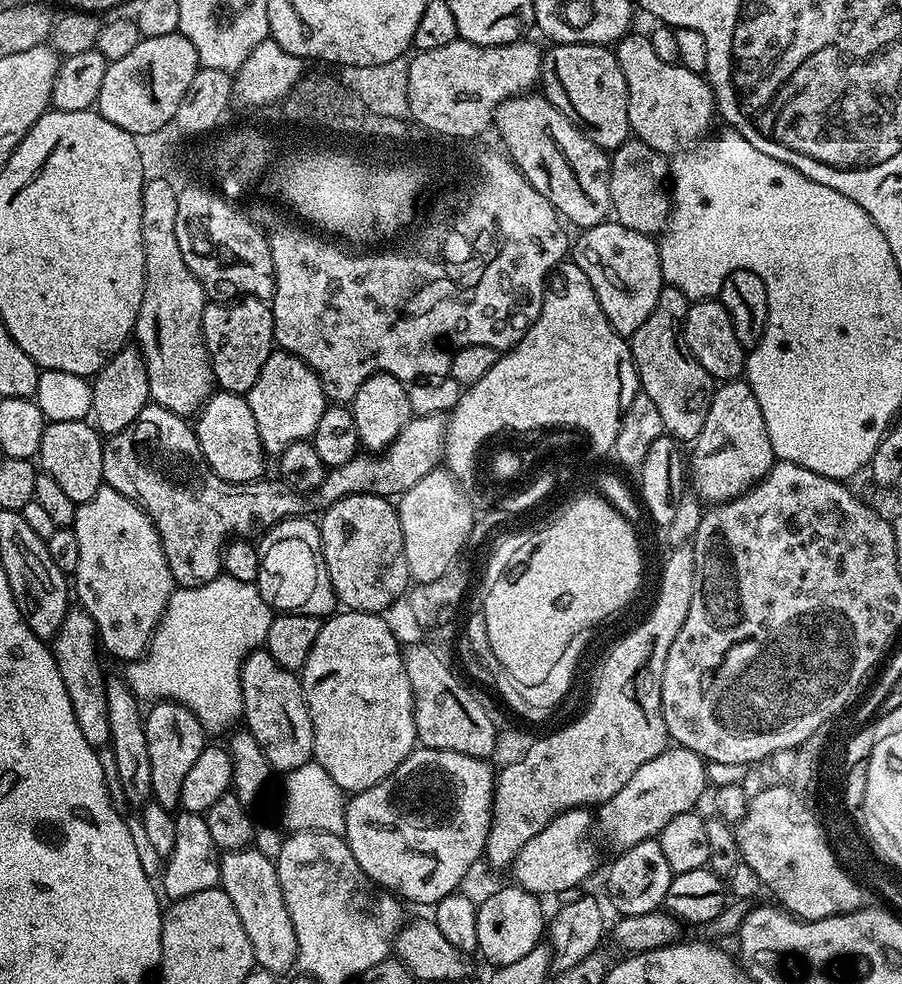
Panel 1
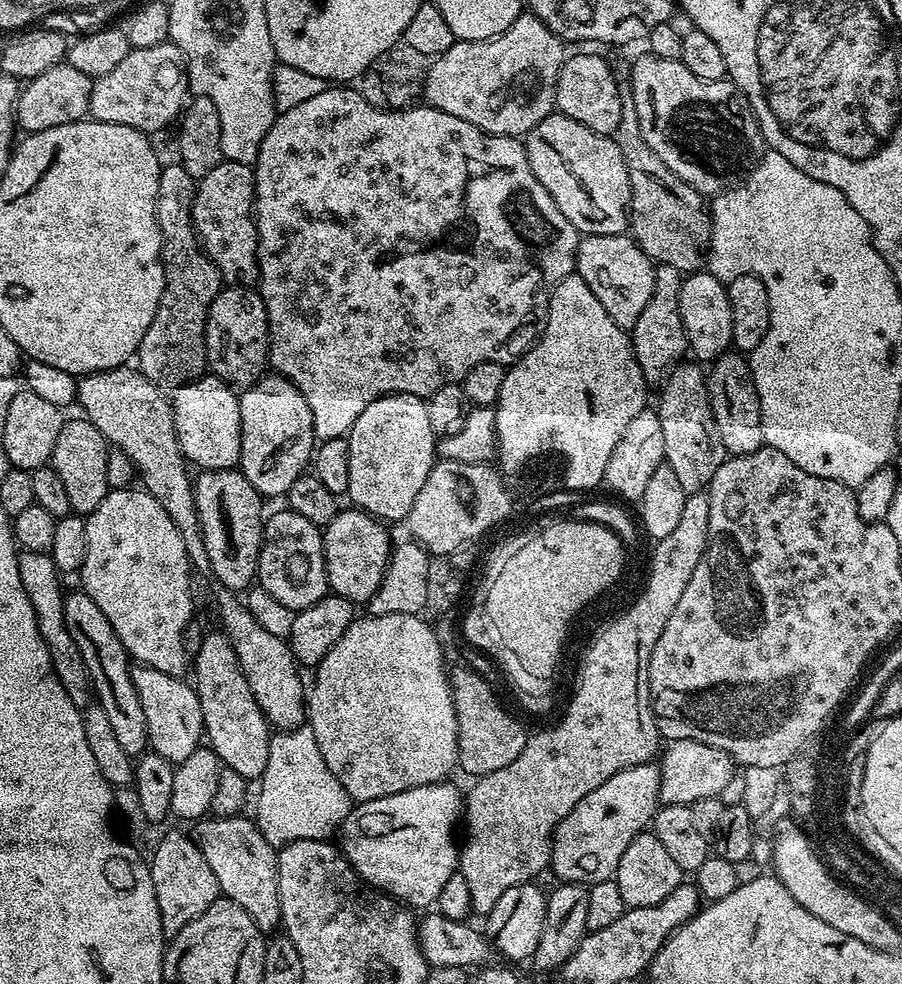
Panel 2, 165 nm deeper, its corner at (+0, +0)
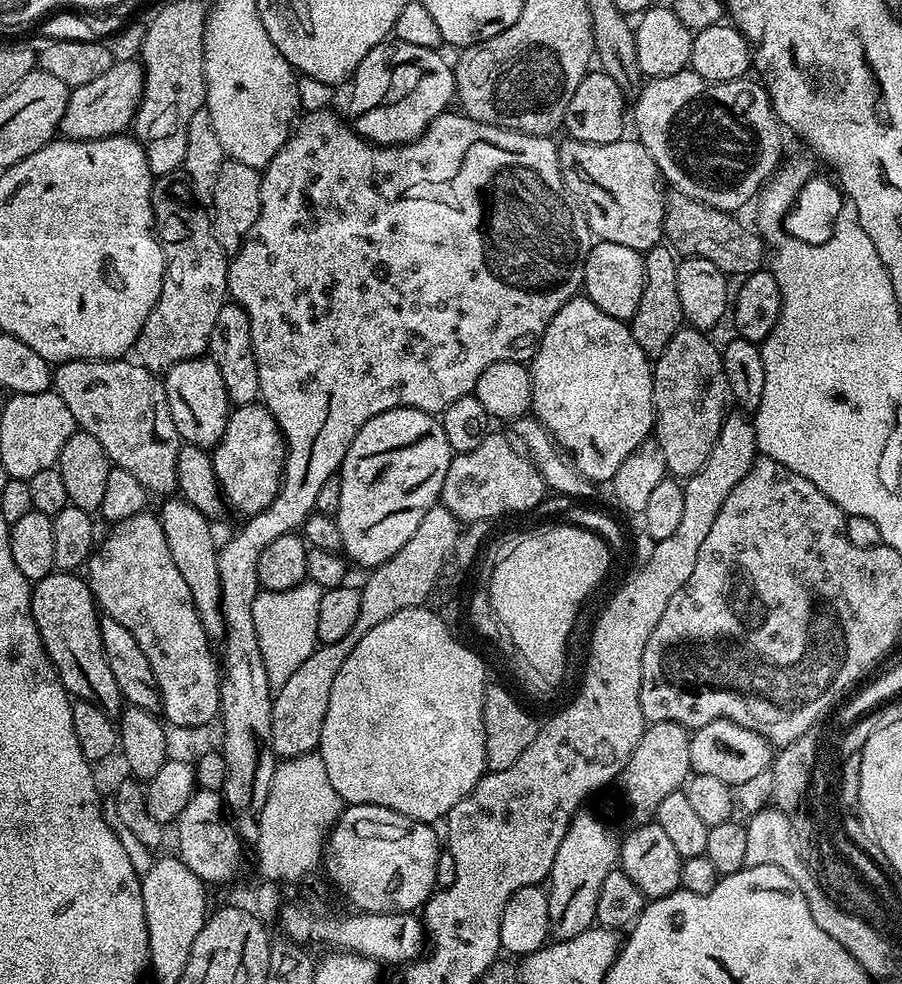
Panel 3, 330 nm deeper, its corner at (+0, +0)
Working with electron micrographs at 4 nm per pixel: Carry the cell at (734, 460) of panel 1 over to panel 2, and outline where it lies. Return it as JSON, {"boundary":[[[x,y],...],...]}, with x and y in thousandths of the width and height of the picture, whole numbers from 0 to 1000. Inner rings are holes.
{"boundary":[[[808,356],[788,367],[783,385],[792,429],[796,433],[796,445],[800,445],[804,460],[822,463],[848,454],[840,396],[834,387],[828,365],[819,357]]]}

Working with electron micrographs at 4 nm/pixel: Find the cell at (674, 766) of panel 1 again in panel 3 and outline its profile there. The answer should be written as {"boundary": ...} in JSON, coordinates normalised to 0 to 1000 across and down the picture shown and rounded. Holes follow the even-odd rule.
{"boundary":[[[793,732],[771,741],[765,748],[767,785],[787,787],[800,795],[817,799],[853,783],[858,767],[857,757],[836,742],[827,742],[808,732]]]}

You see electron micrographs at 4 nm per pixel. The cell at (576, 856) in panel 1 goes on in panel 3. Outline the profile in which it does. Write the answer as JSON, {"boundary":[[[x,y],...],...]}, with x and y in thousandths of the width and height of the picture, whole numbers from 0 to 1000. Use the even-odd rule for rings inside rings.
{"boundary":[[[752,734],[720,735],[714,741],[698,774],[688,783],[685,790],[687,805],[692,813],[714,829],[726,826],[729,815],[735,815],[742,807],[755,804],[767,785],[765,778],[765,744]]]}

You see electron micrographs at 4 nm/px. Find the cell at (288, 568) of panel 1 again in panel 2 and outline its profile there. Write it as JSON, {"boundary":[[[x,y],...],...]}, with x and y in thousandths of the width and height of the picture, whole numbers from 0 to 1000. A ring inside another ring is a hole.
{"boundary":[[[323,518],[314,519],[306,520],[303,524],[300,521],[293,529],[293,554],[288,560],[286,593],[287,597],[294,598],[300,606],[308,608],[313,616],[331,620],[339,616],[348,616],[348,612],[365,605],[364,584],[359,574],[359,546],[356,538],[348,530],[335,526],[335,522]]]}

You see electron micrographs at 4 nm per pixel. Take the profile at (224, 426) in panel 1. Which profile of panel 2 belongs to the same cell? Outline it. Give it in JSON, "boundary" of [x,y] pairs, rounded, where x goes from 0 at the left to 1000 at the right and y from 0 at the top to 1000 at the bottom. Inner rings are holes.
{"boundary":[[[227,380],[194,395],[188,408],[197,453],[210,473],[218,472],[222,478],[246,478],[265,473],[268,457],[266,403],[256,390],[238,380]]]}

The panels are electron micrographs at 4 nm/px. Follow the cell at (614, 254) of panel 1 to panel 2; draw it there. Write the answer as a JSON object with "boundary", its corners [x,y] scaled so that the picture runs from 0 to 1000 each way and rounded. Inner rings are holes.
{"boundary":[[[696,238],[647,240],[639,255],[636,276],[637,279],[645,283],[645,287],[650,287],[650,291],[654,291],[654,295],[659,295],[659,303],[663,303],[663,307],[667,307],[667,312],[671,313],[672,319],[676,319],[676,323],[681,323],[681,327],[685,332],[693,335],[701,334],[703,327],[707,327],[707,319],[712,319],[716,307],[721,307],[721,299],[725,299],[727,268],[705,249],[704,244]]]}

